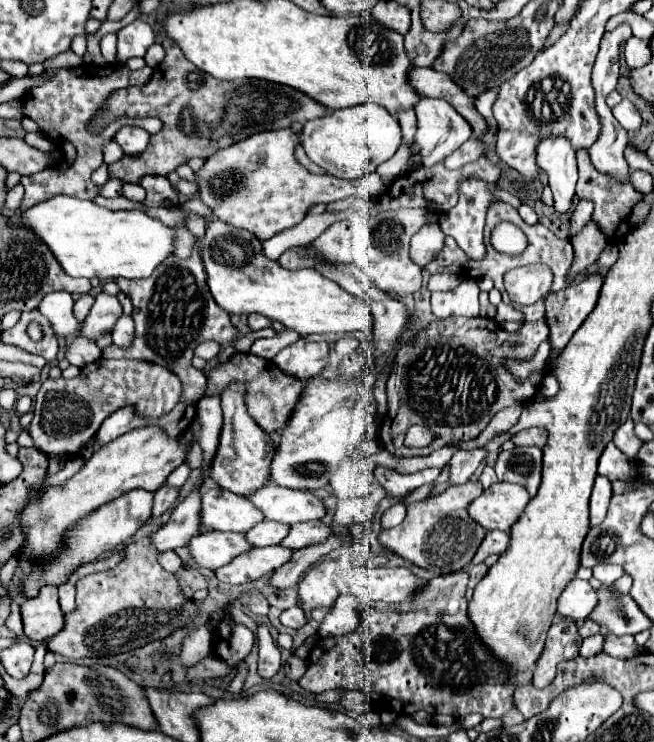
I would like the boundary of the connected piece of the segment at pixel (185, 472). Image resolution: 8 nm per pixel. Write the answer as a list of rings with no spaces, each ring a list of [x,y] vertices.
[[[182,463],[182,465],[166,479],[166,485],[168,485],[168,487],[182,487],[184,481],[188,479],[188,475],[190,475],[190,469],[188,469],[186,463]]]

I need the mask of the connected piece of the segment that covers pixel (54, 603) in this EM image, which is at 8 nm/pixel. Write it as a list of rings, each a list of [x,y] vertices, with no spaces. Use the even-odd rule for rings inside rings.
[[[56,587],[42,589],[38,597],[26,599],[20,609],[24,619],[24,635],[30,641],[48,641],[64,627],[64,613],[58,605]]]

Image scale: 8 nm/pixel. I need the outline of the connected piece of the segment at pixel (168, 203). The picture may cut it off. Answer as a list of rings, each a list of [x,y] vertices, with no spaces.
[[[142,177],[140,185],[146,189],[146,199],[142,205],[146,207],[178,207],[178,193],[172,189],[166,177]]]

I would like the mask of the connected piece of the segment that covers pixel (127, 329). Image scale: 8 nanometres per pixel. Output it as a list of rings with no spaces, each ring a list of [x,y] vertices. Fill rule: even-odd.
[[[120,315],[120,319],[116,321],[114,329],[112,329],[112,339],[114,339],[114,345],[128,345],[128,341],[132,341],[132,333],[134,333],[134,321],[130,315]]]

